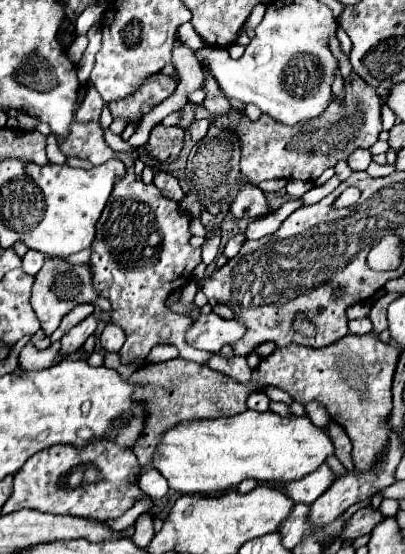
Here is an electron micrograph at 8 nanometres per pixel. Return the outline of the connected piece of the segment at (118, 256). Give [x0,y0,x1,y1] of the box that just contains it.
[59,123,213,365]

